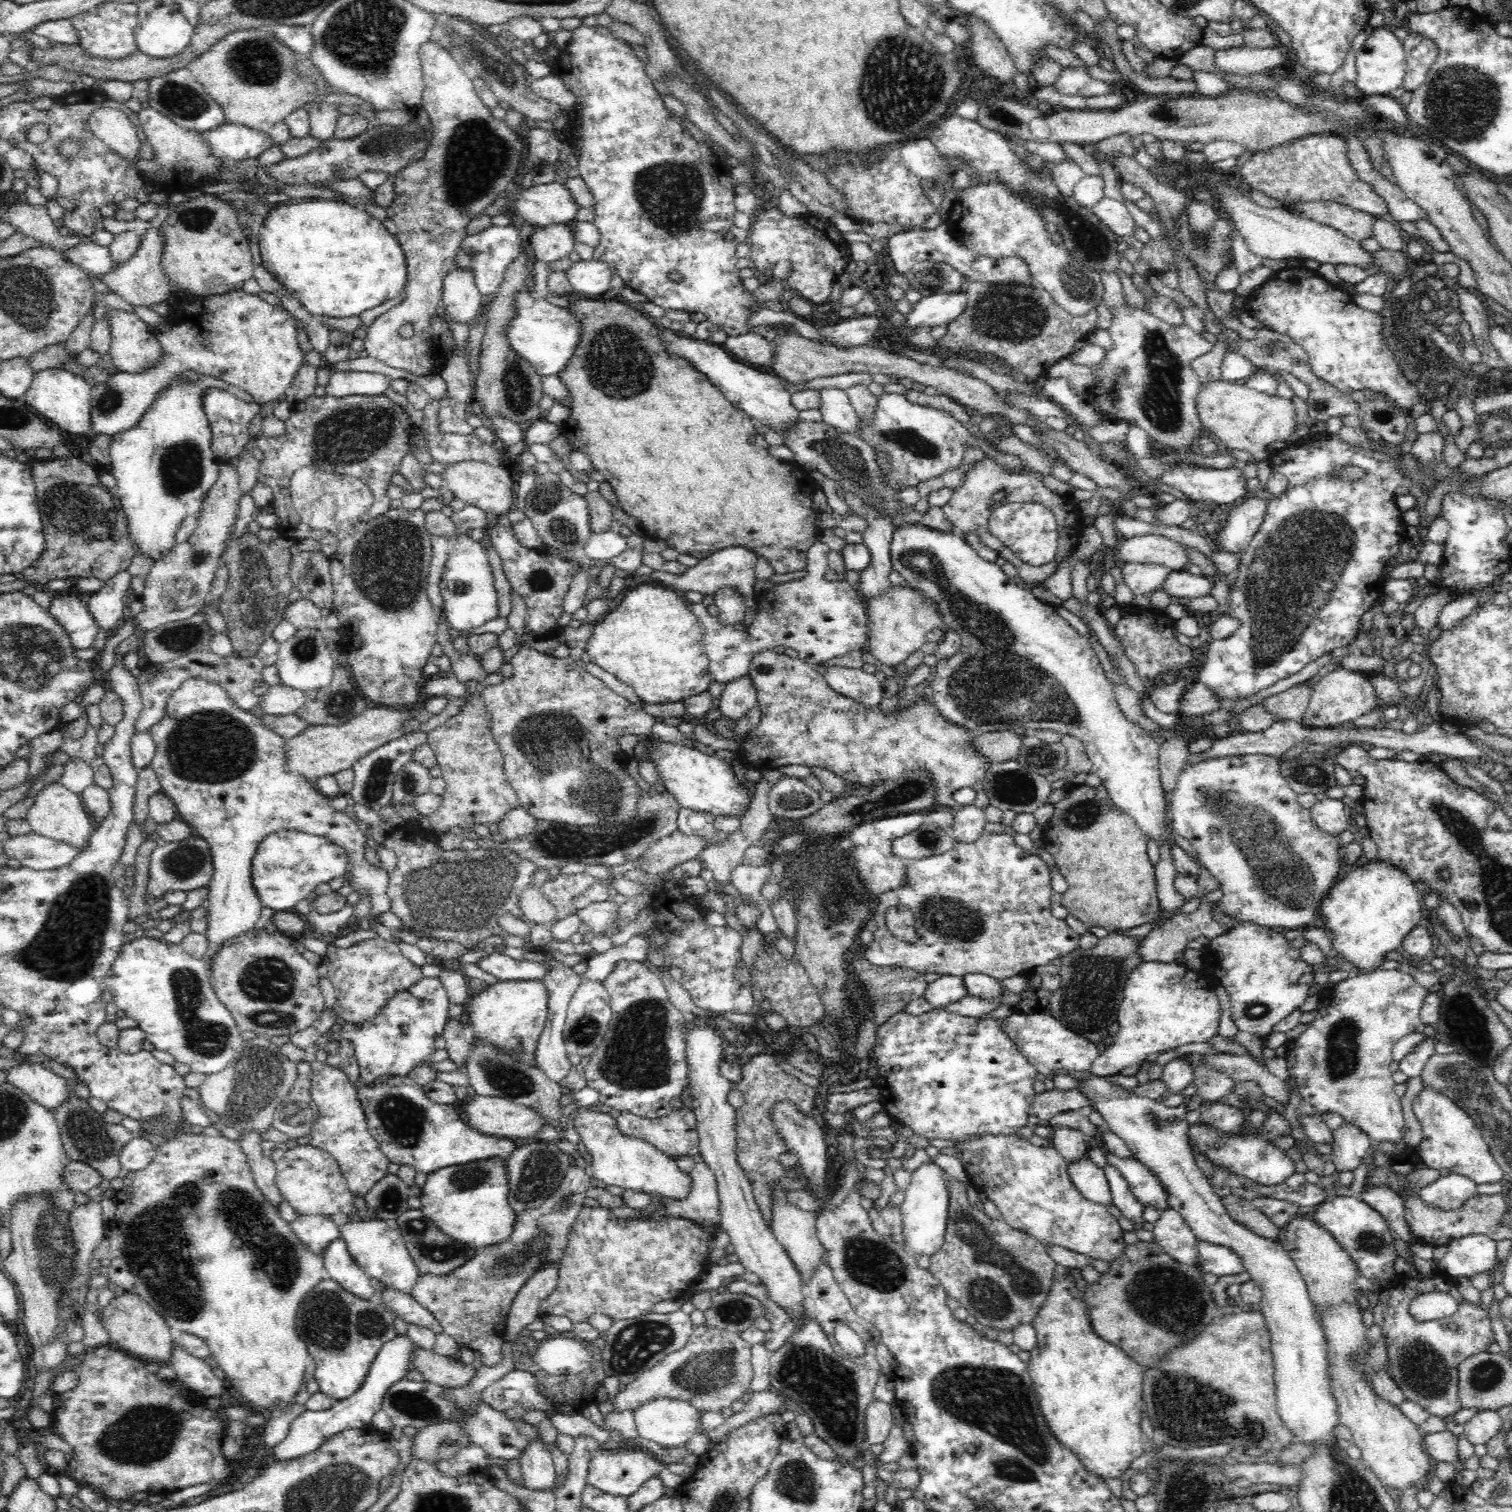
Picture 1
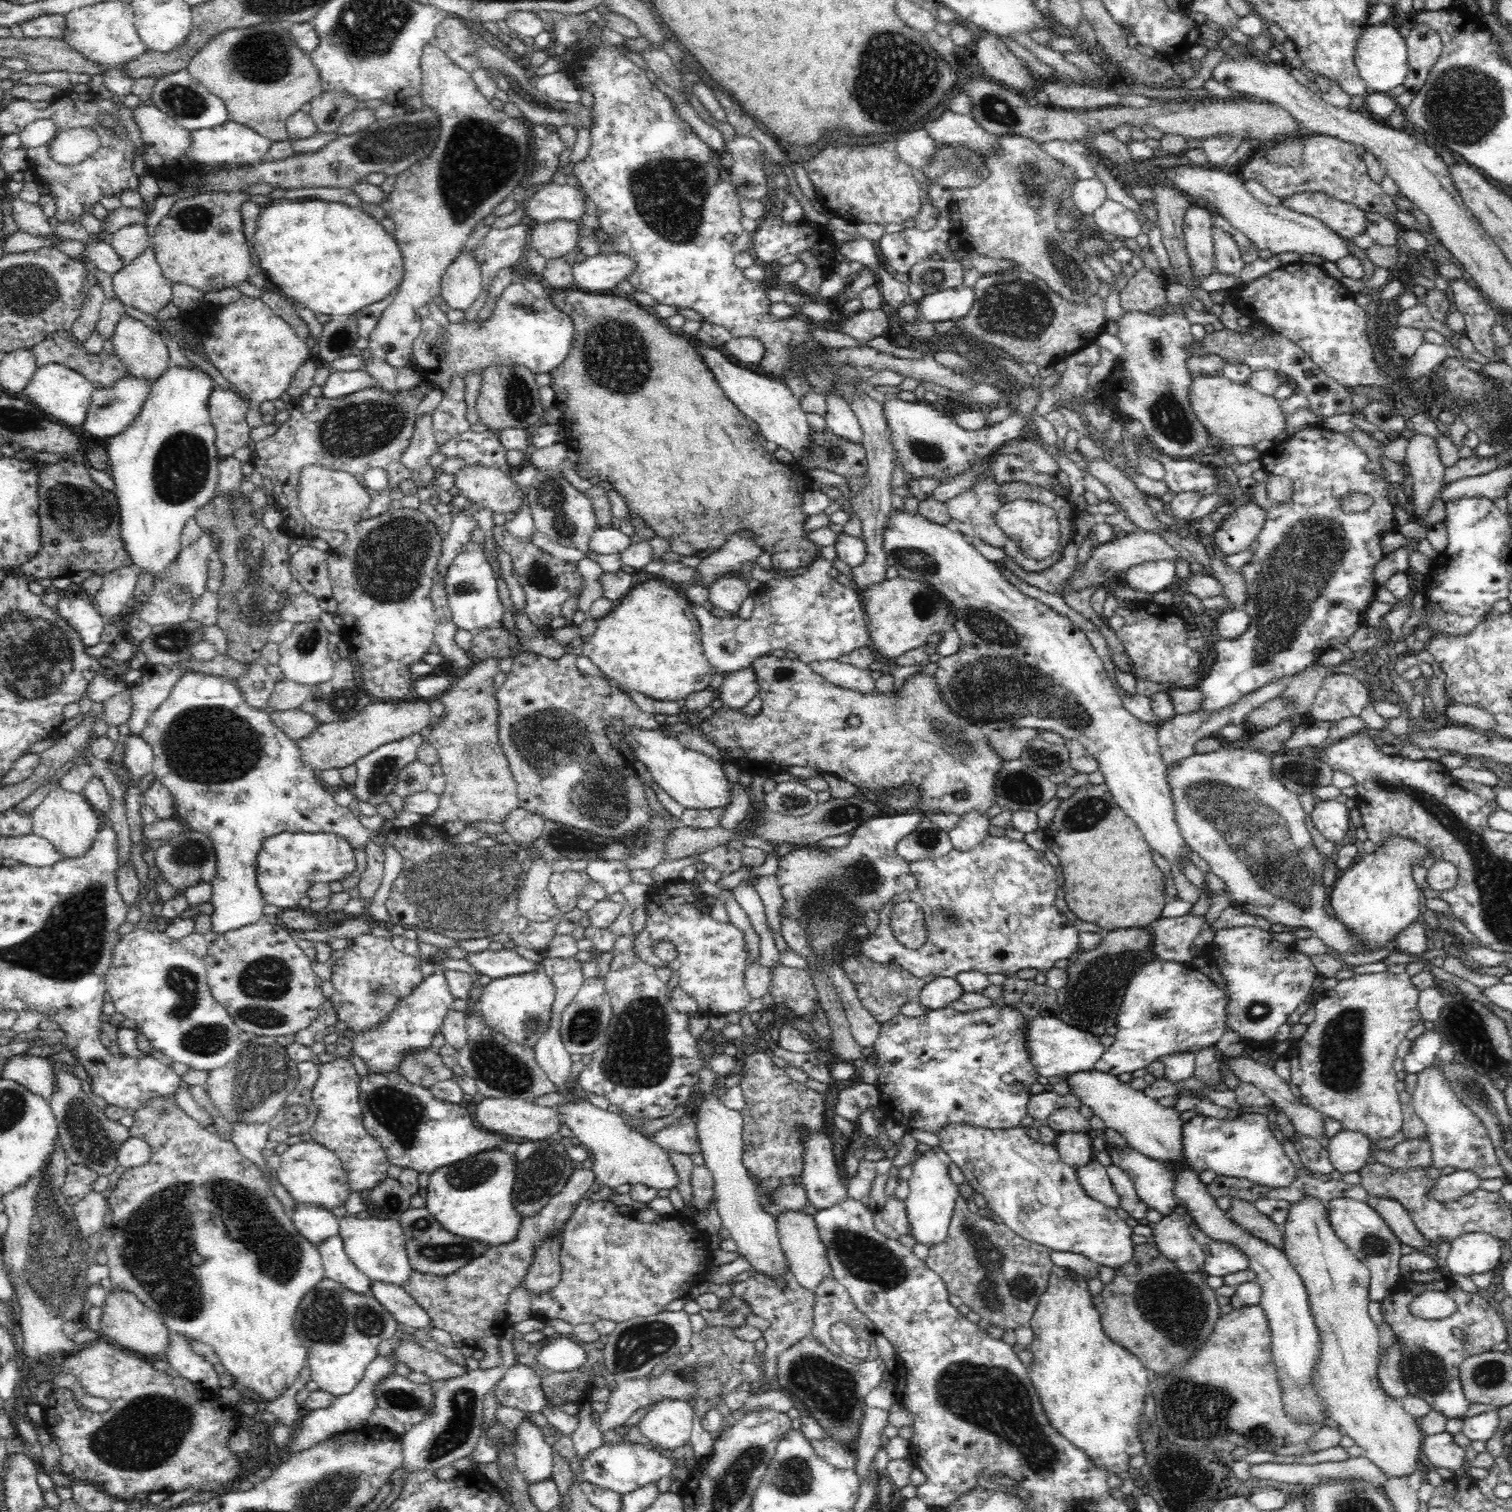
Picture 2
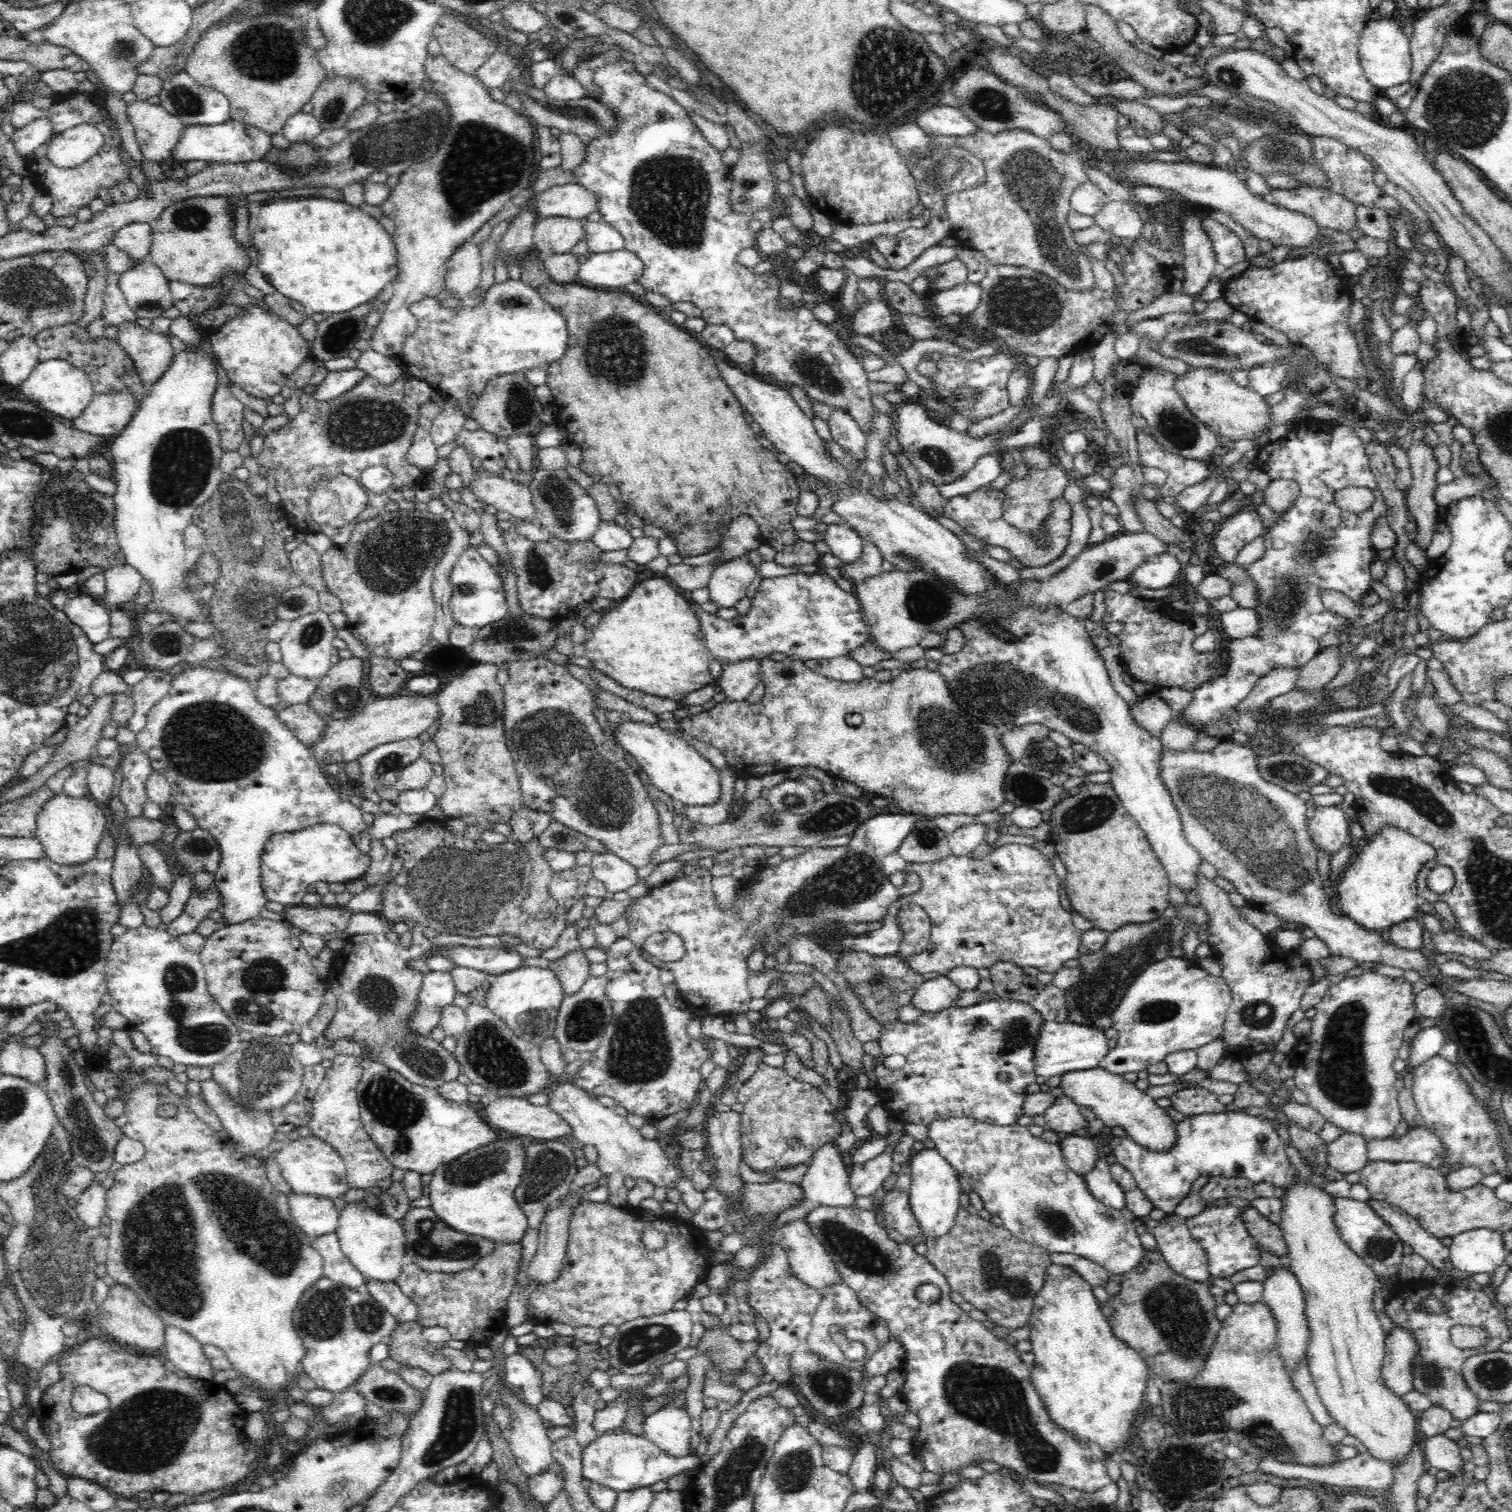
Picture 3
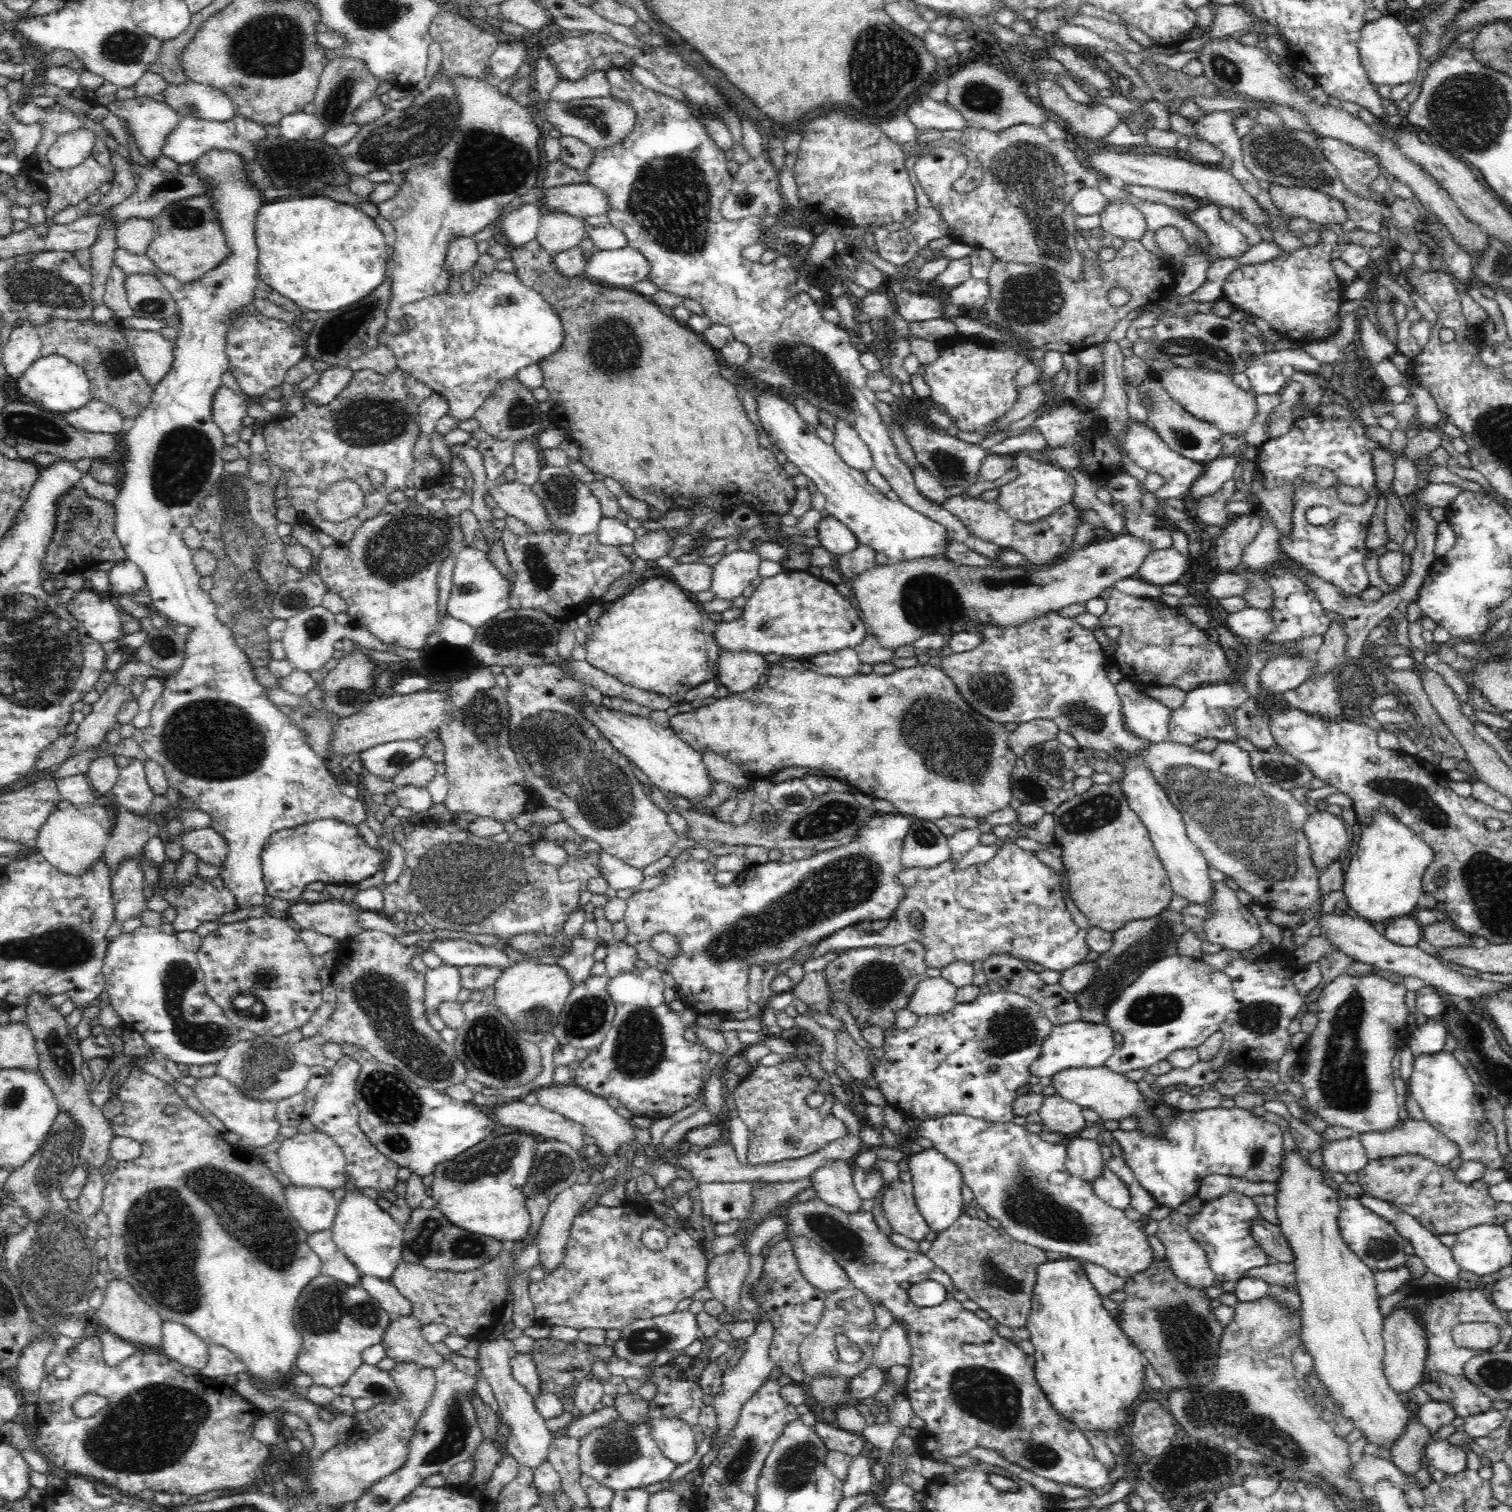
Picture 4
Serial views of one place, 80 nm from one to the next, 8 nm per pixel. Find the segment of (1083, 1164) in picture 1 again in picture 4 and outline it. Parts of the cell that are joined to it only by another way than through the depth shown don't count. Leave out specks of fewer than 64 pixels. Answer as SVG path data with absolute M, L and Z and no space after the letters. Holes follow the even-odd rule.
M1100 1141L1101 1148L1100 1152L1102 1158L1104 1158L1104 1170L1100 1176L1096 1176L1090 1182L1094 1193L1098 1197L1104 1199L1106 1203L1112 1205L1114 1208L1119 1208L1120 1210L1126 1210L1130 1206L1131 1196L1128 1190L1128 1185L1124 1184L1117 1176L1116 1173L1112 1172L1108 1166L1107 1161L1112 1156L1111 1145L1107 1145Z

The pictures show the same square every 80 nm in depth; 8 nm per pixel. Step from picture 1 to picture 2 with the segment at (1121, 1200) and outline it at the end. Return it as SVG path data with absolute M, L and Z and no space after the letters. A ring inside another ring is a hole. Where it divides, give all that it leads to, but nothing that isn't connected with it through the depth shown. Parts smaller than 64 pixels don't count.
M1114 1164L1106 1166L1106 1170L1108 1176L1112 1179L1112 1184L1116 1187L1120 1207L1136 1220L1146 1218L1146 1212L1149 1210L1148 1205L1145 1205L1137 1196L1134 1182L1128 1177L1128 1174Z

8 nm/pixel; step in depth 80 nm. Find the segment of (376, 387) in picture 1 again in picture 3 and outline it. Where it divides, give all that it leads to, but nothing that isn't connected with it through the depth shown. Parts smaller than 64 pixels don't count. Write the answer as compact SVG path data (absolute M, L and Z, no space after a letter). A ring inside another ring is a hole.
M357 368L340 371L328 371L328 376L319 385L316 386L312 398L320 400L320 402L329 402L338 396L342 396L344 392L354 389L358 386L360 379L366 378L366 374Z

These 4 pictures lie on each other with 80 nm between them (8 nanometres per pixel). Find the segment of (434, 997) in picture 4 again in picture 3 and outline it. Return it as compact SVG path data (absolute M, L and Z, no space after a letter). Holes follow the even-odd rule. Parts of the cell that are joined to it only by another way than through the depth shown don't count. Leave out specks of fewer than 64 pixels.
M429 971L424 974L417 1008L408 1020L410 1031L420 1035L431 1034L431 1030L439 1024L442 1010L453 1004L456 993L450 971Z

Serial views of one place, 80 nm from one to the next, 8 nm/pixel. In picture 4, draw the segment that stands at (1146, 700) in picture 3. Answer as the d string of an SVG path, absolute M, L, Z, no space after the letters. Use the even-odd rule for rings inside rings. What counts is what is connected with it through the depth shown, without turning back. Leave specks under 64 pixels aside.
M1122 679L1115 684L1122 703L1124 722L1132 734L1148 742L1164 741L1169 736L1171 708L1136 689L1135 683Z

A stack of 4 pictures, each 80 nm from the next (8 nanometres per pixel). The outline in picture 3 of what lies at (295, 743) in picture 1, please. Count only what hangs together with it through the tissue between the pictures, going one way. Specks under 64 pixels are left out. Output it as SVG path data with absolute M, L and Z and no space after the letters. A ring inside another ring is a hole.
M436 694L372 698L361 712L353 712L347 719L328 721L321 735L313 743L308 744L309 754L317 764L324 767L334 763L342 765L356 760L381 744L419 738L420 735L426 734L426 730L438 718L438 711Z

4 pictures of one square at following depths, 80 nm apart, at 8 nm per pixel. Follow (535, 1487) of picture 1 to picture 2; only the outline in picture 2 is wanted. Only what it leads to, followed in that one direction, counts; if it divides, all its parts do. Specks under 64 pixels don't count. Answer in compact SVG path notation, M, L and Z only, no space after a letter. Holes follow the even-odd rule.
M524 1417L513 1434L515 1463L531 1485L552 1478L553 1445L546 1442L542 1429Z

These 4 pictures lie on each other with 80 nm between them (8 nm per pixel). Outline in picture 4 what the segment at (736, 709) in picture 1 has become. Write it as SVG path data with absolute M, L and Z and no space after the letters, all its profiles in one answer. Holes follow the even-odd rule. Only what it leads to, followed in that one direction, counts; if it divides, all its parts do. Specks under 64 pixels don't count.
M719 654L716 670L718 682L728 686L730 692L753 692L767 661L762 654Z

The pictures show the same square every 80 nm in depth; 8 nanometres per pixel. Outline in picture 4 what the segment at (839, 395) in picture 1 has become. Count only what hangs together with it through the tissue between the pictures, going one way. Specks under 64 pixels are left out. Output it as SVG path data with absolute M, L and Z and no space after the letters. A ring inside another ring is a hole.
M837 419L834 436L833 446L836 453L848 467L860 472L868 472L870 468L874 467L868 446L846 421Z

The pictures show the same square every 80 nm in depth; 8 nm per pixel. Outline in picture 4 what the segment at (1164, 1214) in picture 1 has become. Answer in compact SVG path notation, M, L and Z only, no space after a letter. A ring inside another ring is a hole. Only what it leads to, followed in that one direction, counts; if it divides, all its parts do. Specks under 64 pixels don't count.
M1176 1210L1159 1220L1156 1236L1165 1246L1167 1261L1173 1273L1186 1286L1210 1288L1217 1285L1204 1249L1187 1231L1189 1217Z

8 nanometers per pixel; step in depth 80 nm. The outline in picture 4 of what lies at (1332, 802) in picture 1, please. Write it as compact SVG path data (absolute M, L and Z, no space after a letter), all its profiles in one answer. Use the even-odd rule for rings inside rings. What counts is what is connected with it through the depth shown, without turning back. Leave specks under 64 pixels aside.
M1327 809L1325 811L1316 810L1309 814L1308 822L1303 824L1303 831L1312 852L1312 863L1320 874L1328 869L1336 859L1341 856L1342 850L1348 848L1350 843L1348 840L1348 824L1342 818L1337 810Z

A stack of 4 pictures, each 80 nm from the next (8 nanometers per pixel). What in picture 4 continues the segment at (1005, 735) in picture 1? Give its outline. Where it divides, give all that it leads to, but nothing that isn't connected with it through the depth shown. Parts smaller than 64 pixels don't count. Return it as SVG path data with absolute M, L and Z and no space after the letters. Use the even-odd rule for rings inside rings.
M1037 718L1034 721L1025 722L1013 729L1008 734L1008 745L1010 750L1016 754L1016 758L1036 744L1042 744L1048 740L1056 739L1060 729L1054 721Z

